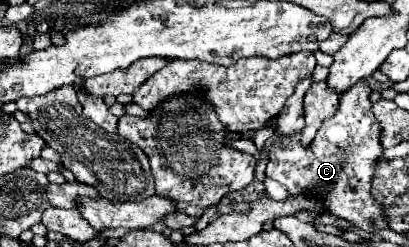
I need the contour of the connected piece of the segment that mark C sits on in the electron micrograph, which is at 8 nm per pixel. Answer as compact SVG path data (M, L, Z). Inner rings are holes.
M368 81L356 83L350 91L340 95L336 115L322 123L316 139L306 149L306 157L290 157L290 143L286 147L270 149L266 175L282 183L290 195L314 193L326 203L326 211L350 221L356 227L368 229L374 221L374 231L388 227L384 211L370 195L370 181L374 175L374 161L384 153L380 143L380 123L372 113Z

